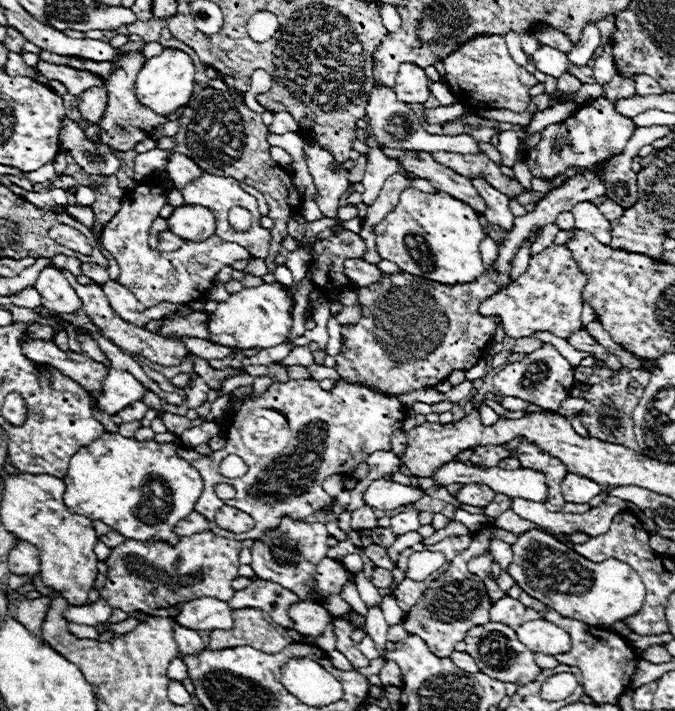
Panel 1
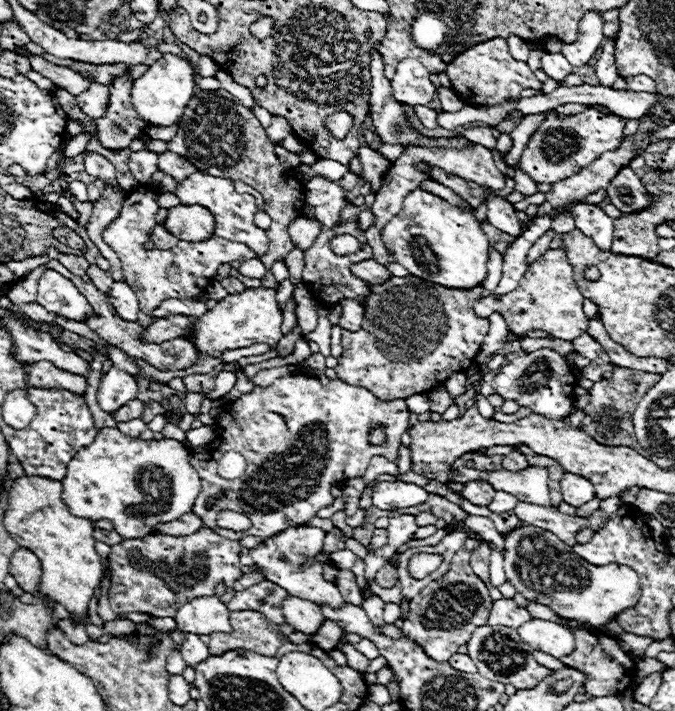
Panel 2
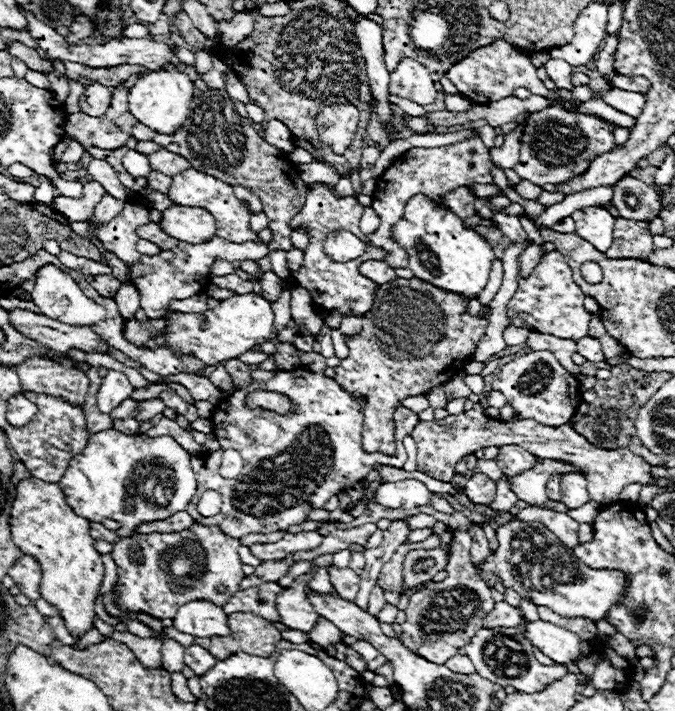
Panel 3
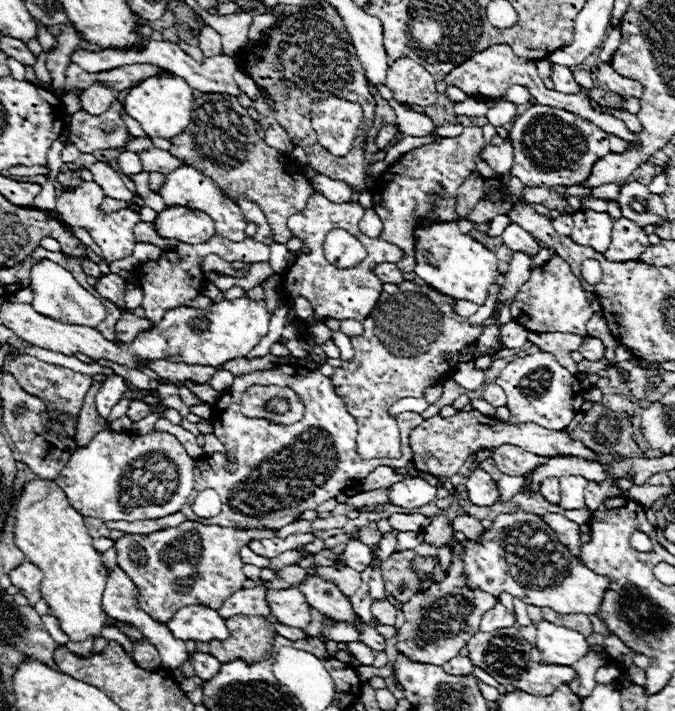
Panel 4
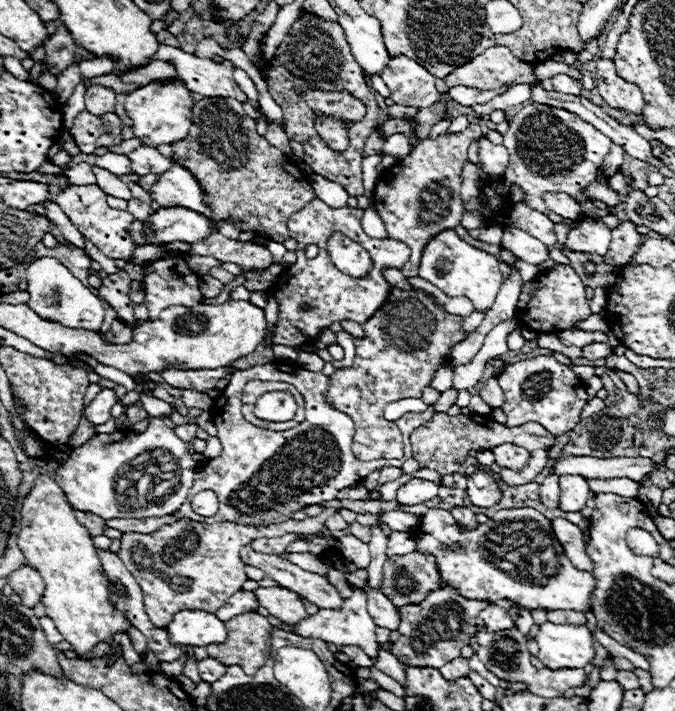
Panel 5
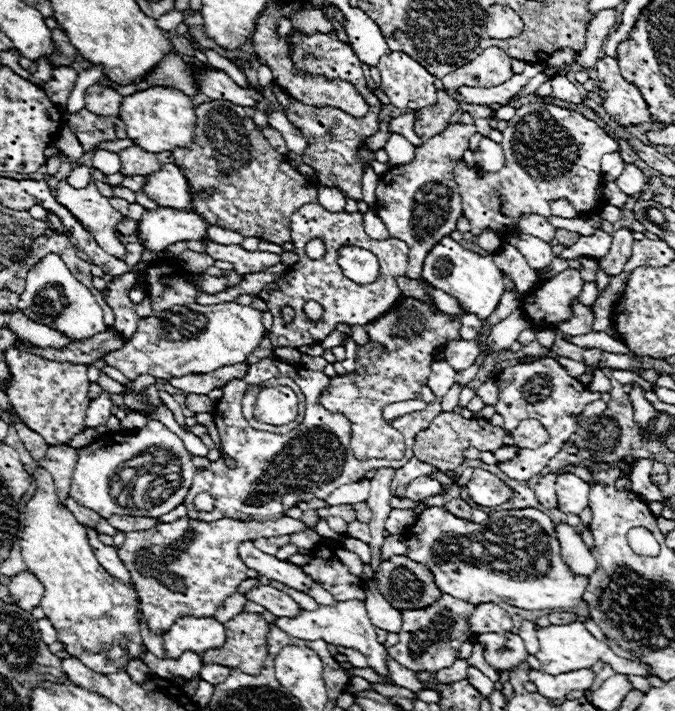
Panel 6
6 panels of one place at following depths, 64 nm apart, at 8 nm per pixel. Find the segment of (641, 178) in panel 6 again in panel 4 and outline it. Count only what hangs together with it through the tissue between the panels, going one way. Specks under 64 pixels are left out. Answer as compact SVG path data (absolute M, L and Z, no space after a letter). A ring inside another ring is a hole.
M604 184L604 186L598 186L594 188L594 194L592 198L602 198L602 200L616 200L616 196L620 194L620 184Z

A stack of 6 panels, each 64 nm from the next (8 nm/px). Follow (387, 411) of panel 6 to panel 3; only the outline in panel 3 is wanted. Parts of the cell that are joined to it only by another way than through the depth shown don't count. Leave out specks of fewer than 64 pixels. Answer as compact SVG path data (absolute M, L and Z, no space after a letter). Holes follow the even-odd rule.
M426 396L404 398L402 406L404 406L404 408L408 408L408 410L412 410L412 412L416 412L416 414L420 414L422 410L426 410L426 408L428 408L428 400L426 400Z

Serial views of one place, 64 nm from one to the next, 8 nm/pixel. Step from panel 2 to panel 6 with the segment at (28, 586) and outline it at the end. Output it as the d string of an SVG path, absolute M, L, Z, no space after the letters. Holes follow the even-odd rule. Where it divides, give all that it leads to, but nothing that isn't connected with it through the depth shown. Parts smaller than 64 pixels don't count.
M20 572L20 576L12 576L8 582L8 590L14 604L26 612L32 612L36 606L40 606L44 594L44 586L30 572Z

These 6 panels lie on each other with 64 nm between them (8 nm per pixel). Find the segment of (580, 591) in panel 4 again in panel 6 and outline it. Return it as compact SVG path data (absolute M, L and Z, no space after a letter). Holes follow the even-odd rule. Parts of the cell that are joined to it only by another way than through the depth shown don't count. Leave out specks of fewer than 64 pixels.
M434 506L418 514L416 524L406 532L408 552L406 556L414 562L422 562L430 568L436 586L458 600L480 604L480 602L508 602L522 610L556 610L572 608L582 602L582 592L588 584L588 578L574 576L560 558L560 544L556 538L554 522L536 508L524 510L500 510L492 514L492 520L476 524L462 520L448 510Z

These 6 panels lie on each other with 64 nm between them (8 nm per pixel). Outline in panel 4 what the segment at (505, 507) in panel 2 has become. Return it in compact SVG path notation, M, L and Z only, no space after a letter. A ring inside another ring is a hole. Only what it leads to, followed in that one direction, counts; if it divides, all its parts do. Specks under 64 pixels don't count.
M502 474L502 478L498 480L498 488L500 488L500 498L508 500L510 496L514 496L522 486L524 486L524 476L508 476Z

